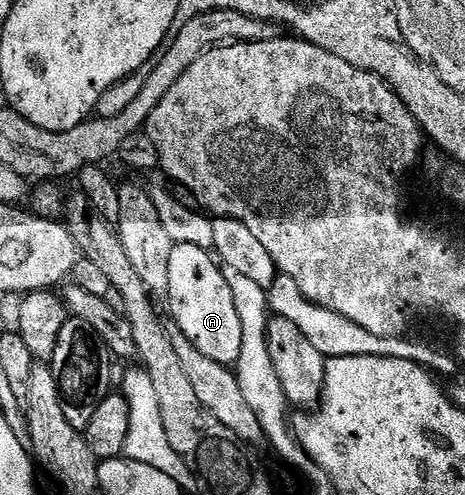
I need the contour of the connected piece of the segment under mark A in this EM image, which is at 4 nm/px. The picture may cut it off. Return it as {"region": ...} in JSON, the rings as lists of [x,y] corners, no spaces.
{"region":[[[198,245],[173,246],[170,253],[170,285],[166,296],[175,330],[182,332],[210,361],[235,365],[242,352],[242,326],[226,285],[221,264]]]}

